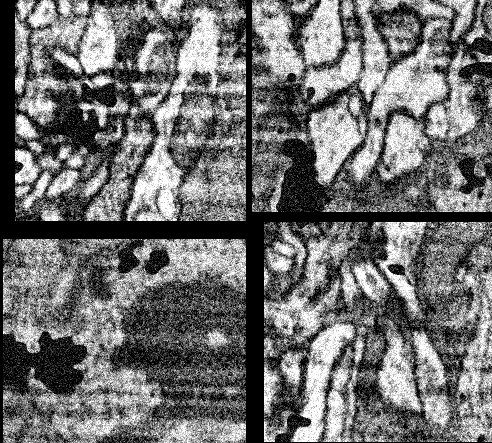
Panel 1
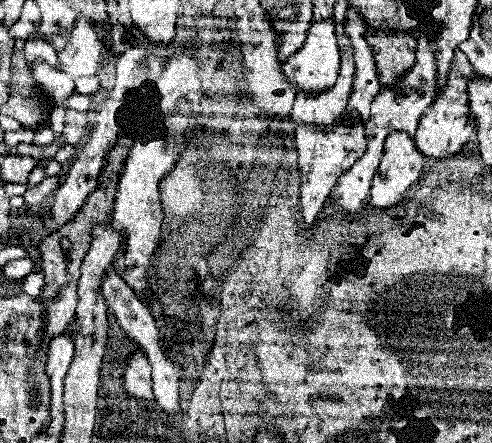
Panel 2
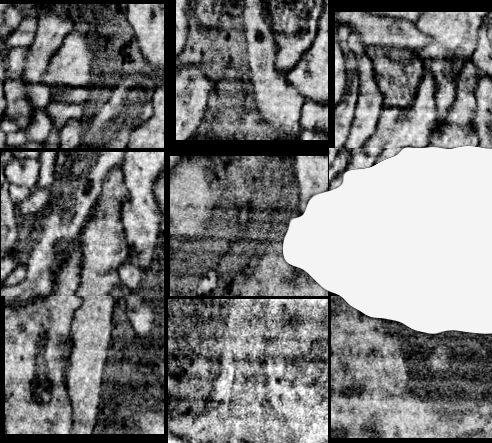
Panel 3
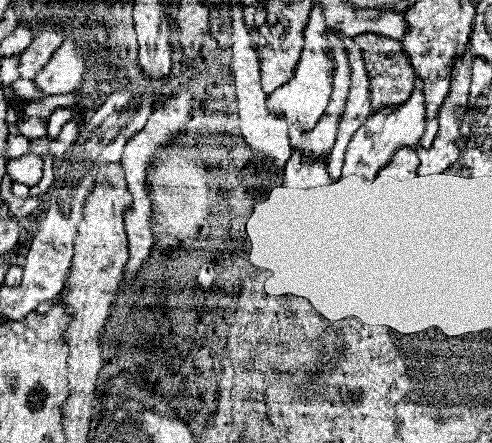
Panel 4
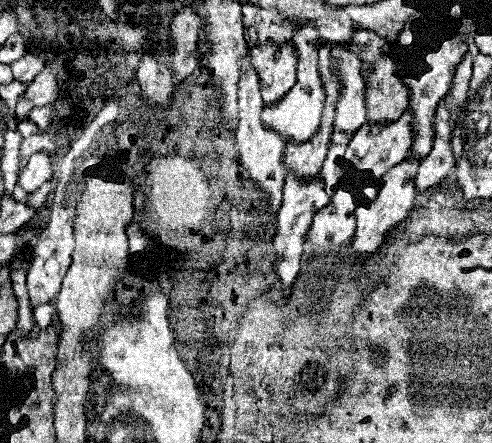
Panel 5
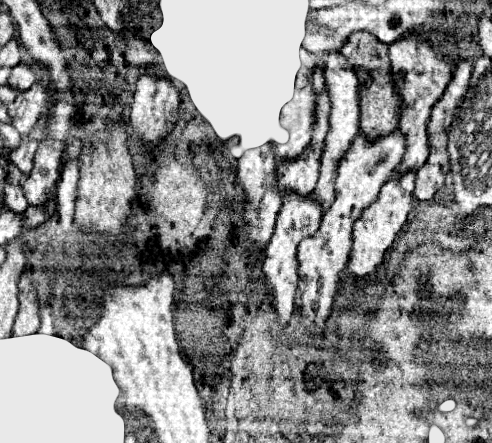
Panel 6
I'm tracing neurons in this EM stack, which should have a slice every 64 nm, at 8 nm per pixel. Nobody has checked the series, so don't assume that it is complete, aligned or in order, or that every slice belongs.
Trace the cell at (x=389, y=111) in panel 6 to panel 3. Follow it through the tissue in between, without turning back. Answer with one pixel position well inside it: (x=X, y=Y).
(x=399, y=82)

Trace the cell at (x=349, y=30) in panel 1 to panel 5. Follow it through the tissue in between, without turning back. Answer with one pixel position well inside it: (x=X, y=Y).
(x=306, y=159)

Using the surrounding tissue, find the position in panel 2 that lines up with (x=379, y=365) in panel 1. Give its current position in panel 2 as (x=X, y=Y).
(x=115, y=366)

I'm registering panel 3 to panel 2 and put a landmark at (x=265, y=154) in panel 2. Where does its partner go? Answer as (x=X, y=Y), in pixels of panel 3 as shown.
(x=270, y=162)

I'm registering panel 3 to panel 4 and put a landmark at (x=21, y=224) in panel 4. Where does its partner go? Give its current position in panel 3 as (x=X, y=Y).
(x=22, y=228)

